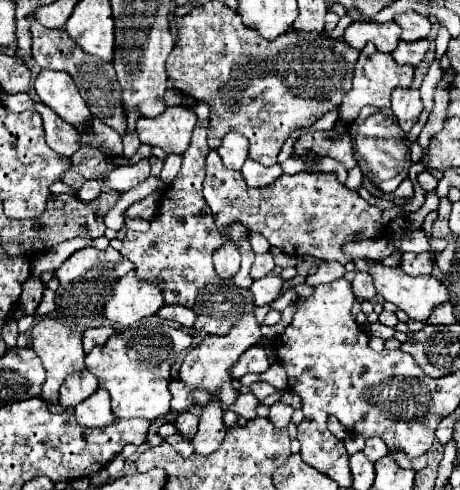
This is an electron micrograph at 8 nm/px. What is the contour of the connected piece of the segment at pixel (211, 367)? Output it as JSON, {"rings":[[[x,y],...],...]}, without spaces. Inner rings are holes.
{"rings":[[[245,313],[227,335],[217,337],[217,335],[209,335],[201,345],[197,345],[195,349],[189,351],[189,355],[185,357],[181,369],[179,369],[179,381],[185,383],[189,389],[207,389],[213,395],[217,395],[221,401],[233,401],[237,397],[237,391],[231,385],[231,365],[235,365],[235,361],[239,361],[239,357],[253,347],[257,341],[261,339],[261,325],[255,321],[253,313]]]}

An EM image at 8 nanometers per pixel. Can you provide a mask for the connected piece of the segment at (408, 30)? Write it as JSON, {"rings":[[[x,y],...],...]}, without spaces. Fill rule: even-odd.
{"rings":[[[405,11],[395,17],[395,23],[399,23],[403,29],[401,41],[419,41],[419,39],[425,39],[431,31],[431,21],[421,13]]]}

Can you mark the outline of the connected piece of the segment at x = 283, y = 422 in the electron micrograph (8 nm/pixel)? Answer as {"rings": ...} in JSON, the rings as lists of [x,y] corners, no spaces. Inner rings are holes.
{"rings":[[[277,401],[277,403],[273,403],[273,405],[269,407],[269,419],[271,419],[271,423],[273,423],[277,429],[285,429],[285,427],[289,425],[291,413],[293,413],[293,407],[291,407],[291,405],[285,405],[285,403],[281,403],[281,401]]]}

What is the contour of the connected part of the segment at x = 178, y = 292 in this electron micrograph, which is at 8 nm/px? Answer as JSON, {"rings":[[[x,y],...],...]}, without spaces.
{"rings":[[[197,101],[195,105],[197,123],[191,138],[189,149],[183,153],[182,167],[179,177],[161,193],[159,199],[159,215],[151,223],[147,233],[127,231],[121,247],[121,255],[135,263],[135,271],[141,279],[151,281],[161,287],[165,303],[179,303],[193,307],[197,293],[209,283],[223,283],[223,279],[215,273],[212,262],[215,249],[223,245],[223,241],[233,241],[241,253],[241,269],[231,279],[233,285],[247,289],[253,279],[249,269],[253,265],[255,253],[251,253],[249,231],[243,225],[229,225],[227,233],[219,233],[215,229],[215,221],[211,209],[207,209],[203,197],[203,177],[205,177],[205,155],[207,147],[207,127],[209,127],[209,105],[205,101]]]}

